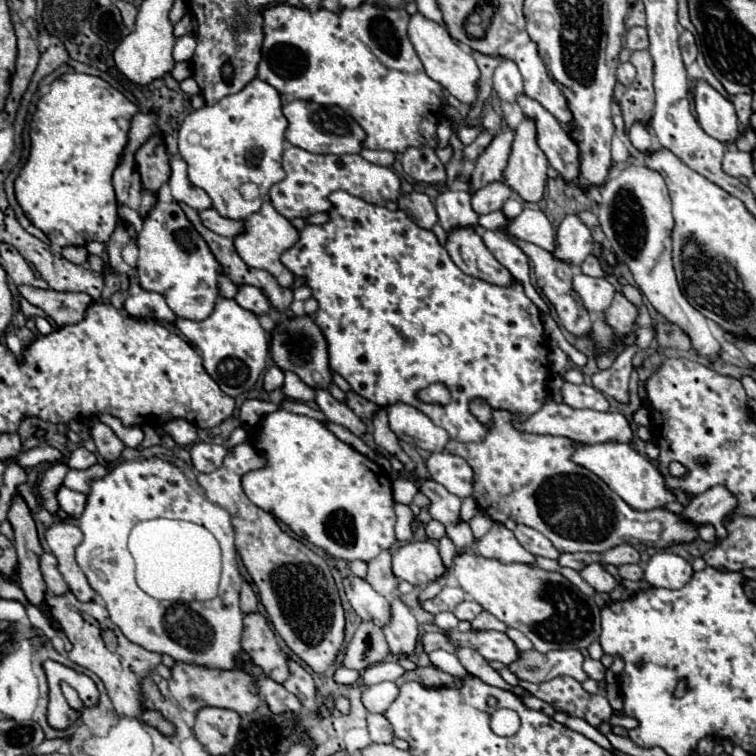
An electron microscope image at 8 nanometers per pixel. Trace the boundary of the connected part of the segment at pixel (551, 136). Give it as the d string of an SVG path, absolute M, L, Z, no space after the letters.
M525 93L517 95L517 105L521 107L523 115L535 123L537 145L547 155L549 165L555 167L565 181L577 179L579 149L567 131L559 125L559 121L539 101L527 97Z

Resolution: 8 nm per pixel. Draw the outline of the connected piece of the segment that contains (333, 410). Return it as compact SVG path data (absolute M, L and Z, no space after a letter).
M317 389L315 391L315 401L319 405L319 409L325 413L325 417L333 423L339 423L343 427L347 427L349 431L353 431L355 435L361 435L365 431L363 421L341 401L337 401L327 389Z

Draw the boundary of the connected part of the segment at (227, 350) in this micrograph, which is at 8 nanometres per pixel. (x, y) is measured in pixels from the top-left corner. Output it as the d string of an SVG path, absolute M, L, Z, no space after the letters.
M219 299L213 313L205 321L175 319L173 325L187 337L187 341L199 349L207 373L217 381L223 393L237 397L247 393L259 379L267 365L267 337L259 323L259 317L249 309L237 305L235 299Z

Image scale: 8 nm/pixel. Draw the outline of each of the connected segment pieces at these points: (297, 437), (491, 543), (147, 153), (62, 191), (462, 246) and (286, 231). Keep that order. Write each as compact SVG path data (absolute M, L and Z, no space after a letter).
M285 409L265 415L255 427L251 439L253 447L267 459L267 467L249 471L243 477L243 489L257 507L269 511L279 521L287 523L295 535L307 539L311 545L337 559L371 561L381 551L391 549L395 543L391 479L375 461L339 441L329 429L325 429L323 423L305 415L289 413Z
M493 523L493 527L485 533L485 537L477 539L477 553L481 553L483 557L499 559L501 563L515 561L535 565L535 557L521 547L521 543L503 523Z
M155 133L145 145L141 145L141 149L135 153L135 165L141 177L141 187L157 195L161 185L165 185L171 177L169 155L165 145L161 143L159 133Z
M65 73L51 83L51 91L37 103L37 111L31 119L31 151L29 159L15 179L15 197L25 217L39 227L51 243L59 247L87 245L91 241L107 243L117 227L117 201L111 185L113 171L117 169L123 151L129 141L131 119L137 115L137 107L111 87L101 77L85 73Z
M457 227L447 235L445 249L453 263L473 277L481 277L493 285L511 285L511 273L491 255L473 227Z
M263 203L261 209L257 213L253 213L249 219L243 221L243 231L233 239L235 243L235 249L237 249L237 255L249 265L249 267L255 267L255 269L265 269L269 271L277 283L281 287L289 287L293 283L293 273L281 265L279 257L285 249L293 247L297 243L297 229L283 217L279 215L271 203Z

